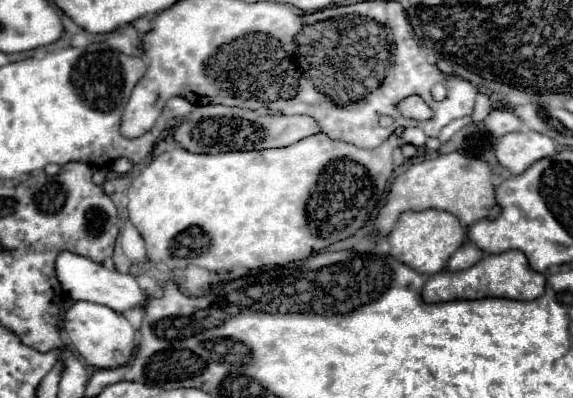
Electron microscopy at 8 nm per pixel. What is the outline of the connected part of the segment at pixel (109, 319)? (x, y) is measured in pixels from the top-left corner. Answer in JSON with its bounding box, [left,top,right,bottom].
[63,301,135,369]

